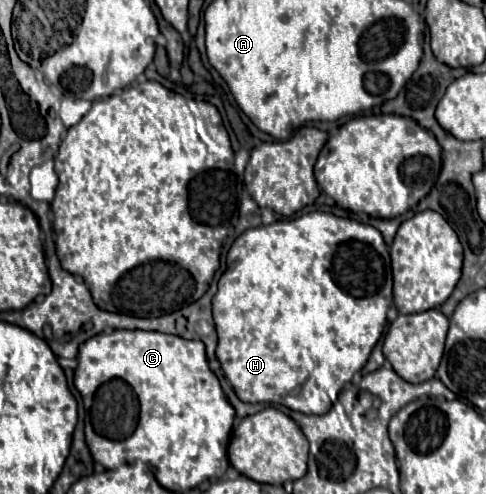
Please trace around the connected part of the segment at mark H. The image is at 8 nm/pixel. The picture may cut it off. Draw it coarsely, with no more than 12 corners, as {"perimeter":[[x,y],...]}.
{"perimeter":[[372,225],[244,231],[212,299],[246,403],[322,415],[392,303]]}

